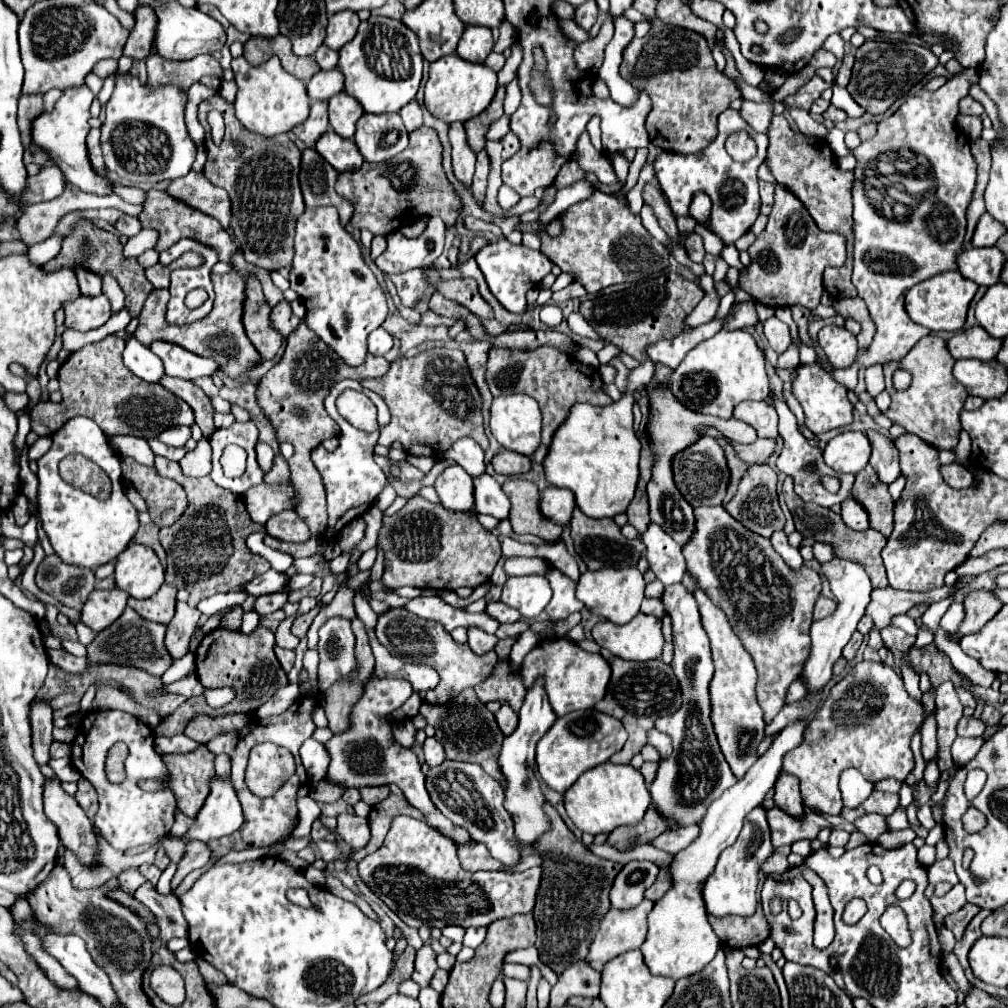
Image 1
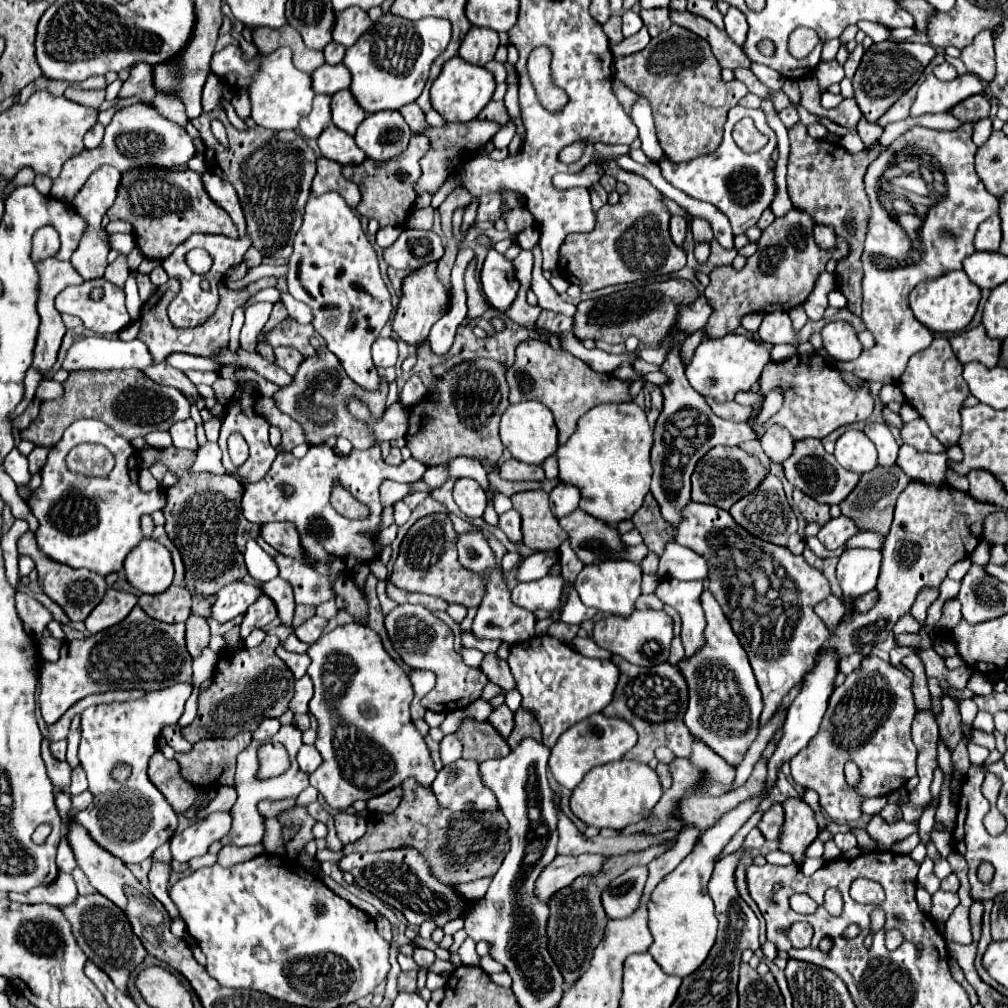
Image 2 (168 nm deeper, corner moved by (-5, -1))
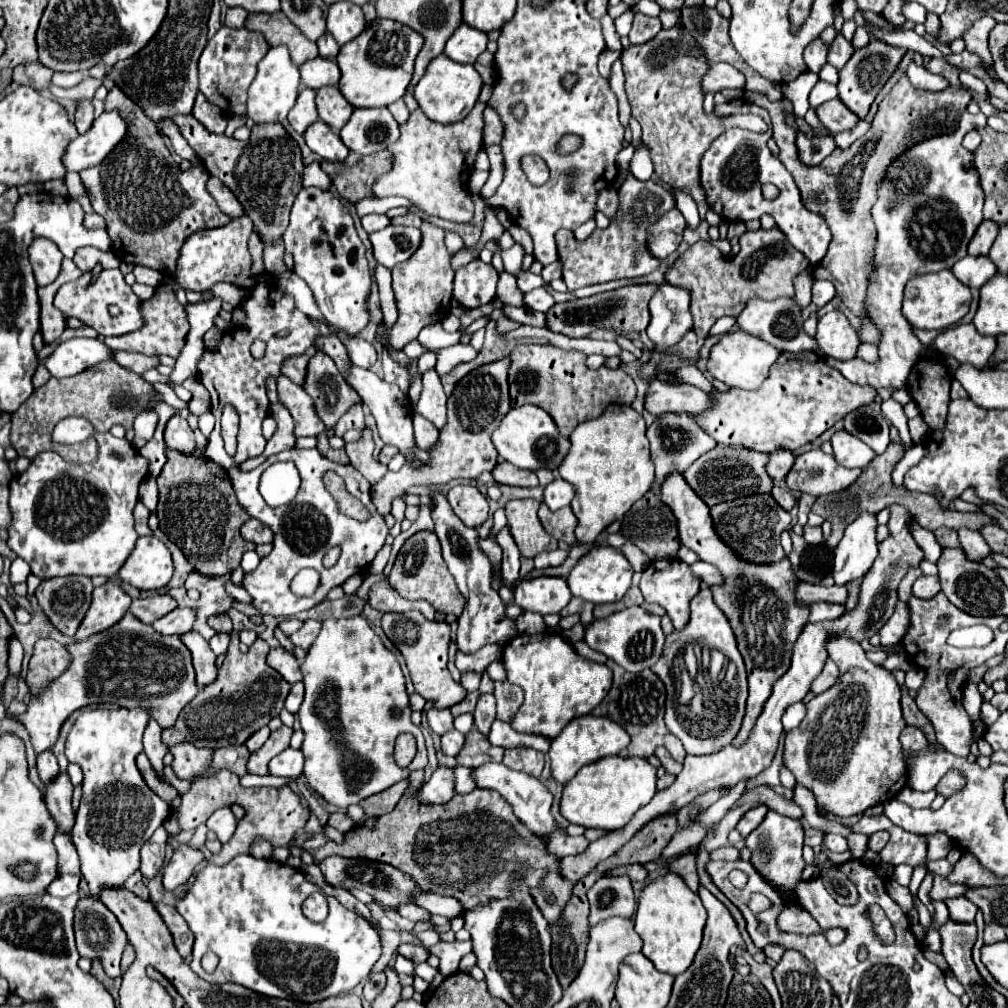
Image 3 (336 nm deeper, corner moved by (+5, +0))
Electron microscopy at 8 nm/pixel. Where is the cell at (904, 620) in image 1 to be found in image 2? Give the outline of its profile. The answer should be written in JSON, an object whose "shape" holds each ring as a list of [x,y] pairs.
{"shape":[[[980,711],[980,713],[978,713],[978,717],[974,719],[974,725],[972,725],[972,727],[976,727],[976,729],[984,729],[984,731],[992,733],[992,731],[994,731],[992,715],[990,715],[990,713],[986,713],[986,711]]]}

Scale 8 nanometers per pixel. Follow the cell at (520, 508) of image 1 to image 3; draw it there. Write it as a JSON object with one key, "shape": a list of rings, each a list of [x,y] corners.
{"shape":[[[510,500],[506,504],[508,528],[524,558],[534,558],[540,552],[558,548],[558,540],[542,528],[536,516],[538,506],[540,502],[536,500]]]}

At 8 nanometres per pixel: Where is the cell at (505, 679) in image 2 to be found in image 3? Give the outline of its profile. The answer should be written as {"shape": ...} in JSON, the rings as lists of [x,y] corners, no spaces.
{"shape":[[[494,682],[494,696],[498,702],[496,720],[512,722],[514,714],[524,702],[524,692],[520,690],[520,686],[514,686],[510,682]]]}

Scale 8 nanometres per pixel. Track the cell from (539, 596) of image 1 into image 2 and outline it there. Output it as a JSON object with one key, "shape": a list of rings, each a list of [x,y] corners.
{"shape":[[[546,575],[536,581],[528,581],[528,583],[518,583],[512,589],[512,601],[518,607],[524,607],[528,611],[538,611],[538,609],[554,611],[560,601],[562,585],[564,585],[564,579],[552,577],[552,575]]]}

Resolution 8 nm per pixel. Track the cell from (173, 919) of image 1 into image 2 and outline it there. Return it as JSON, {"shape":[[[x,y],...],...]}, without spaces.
{"shape":[[[152,863],[150,869],[150,893],[164,905],[170,919],[180,919],[178,907],[172,903],[168,895],[168,877],[170,877],[170,865],[168,863]]]}

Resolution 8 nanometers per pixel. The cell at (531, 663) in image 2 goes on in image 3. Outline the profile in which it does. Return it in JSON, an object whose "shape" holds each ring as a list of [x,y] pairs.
{"shape":[[[520,634],[506,644],[502,660],[508,682],[524,690],[524,704],[512,722],[514,730],[524,734],[556,738],[572,718],[590,714],[612,688],[608,666],[584,660],[558,634]]]}

